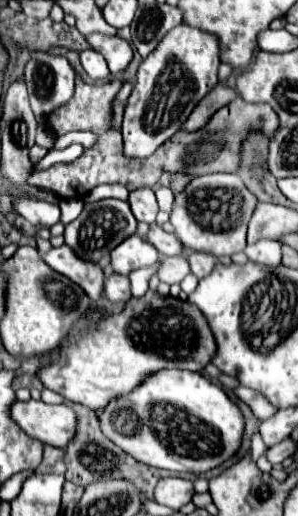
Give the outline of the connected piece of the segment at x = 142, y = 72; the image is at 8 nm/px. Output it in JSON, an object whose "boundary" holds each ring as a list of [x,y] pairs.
{"boundary":[[[186,23],[170,29],[158,47],[138,67],[134,91],[124,109],[122,139],[126,157],[150,157],[164,141],[180,131],[198,101],[218,83],[220,41]]]}

